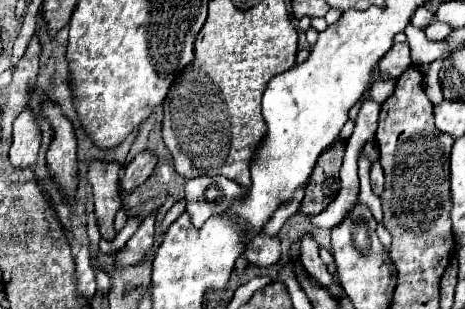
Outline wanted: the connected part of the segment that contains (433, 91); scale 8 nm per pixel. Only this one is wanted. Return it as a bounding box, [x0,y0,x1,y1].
[425,58,445,106]

